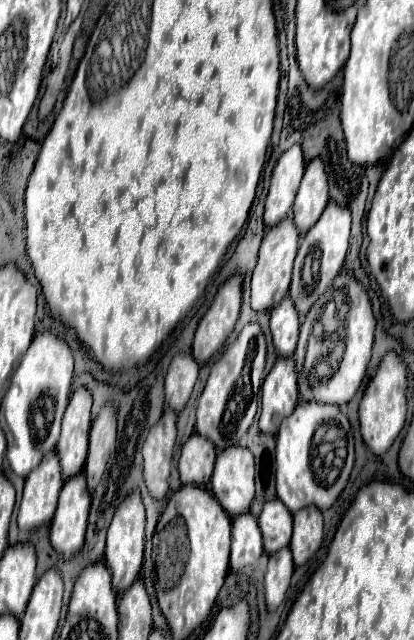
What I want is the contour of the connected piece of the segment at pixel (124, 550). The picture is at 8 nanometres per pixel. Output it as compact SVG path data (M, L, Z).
M140 491L130 493L120 507L116 509L112 523L108 527L108 541L106 541L106 567L112 573L112 587L114 591L126 591L138 579L142 569L144 557L144 505L140 499Z

